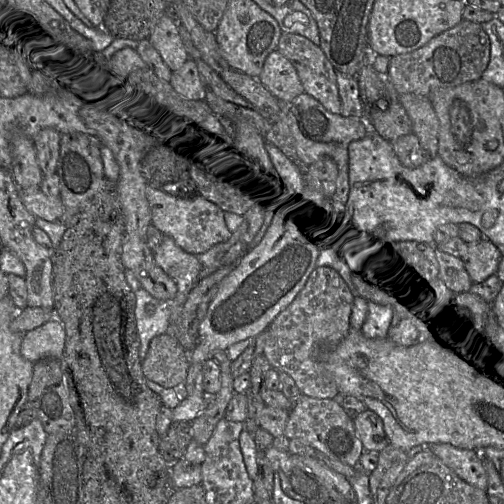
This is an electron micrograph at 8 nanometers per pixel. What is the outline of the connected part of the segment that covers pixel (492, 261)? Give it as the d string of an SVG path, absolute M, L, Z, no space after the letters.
M481 240L467 244L467 253L463 259L465 268L474 284L482 283L497 272L503 249L489 240Z

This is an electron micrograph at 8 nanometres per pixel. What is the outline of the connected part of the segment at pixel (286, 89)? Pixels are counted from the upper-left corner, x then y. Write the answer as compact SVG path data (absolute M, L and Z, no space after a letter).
M276 49L266 57L257 79L281 104L289 104L303 93L296 69Z

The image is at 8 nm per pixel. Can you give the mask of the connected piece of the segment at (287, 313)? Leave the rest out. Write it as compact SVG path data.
M319 266L296 299L267 329L263 355L272 369L293 378L302 395L318 399L340 396L332 375L319 361L319 353L322 348L334 348L348 335L355 297L339 271Z

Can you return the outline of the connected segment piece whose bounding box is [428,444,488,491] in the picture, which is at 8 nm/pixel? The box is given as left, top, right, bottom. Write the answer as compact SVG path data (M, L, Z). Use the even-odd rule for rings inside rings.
M449 444L428 445L428 449L463 481L487 490L488 478L480 451L460 449Z

